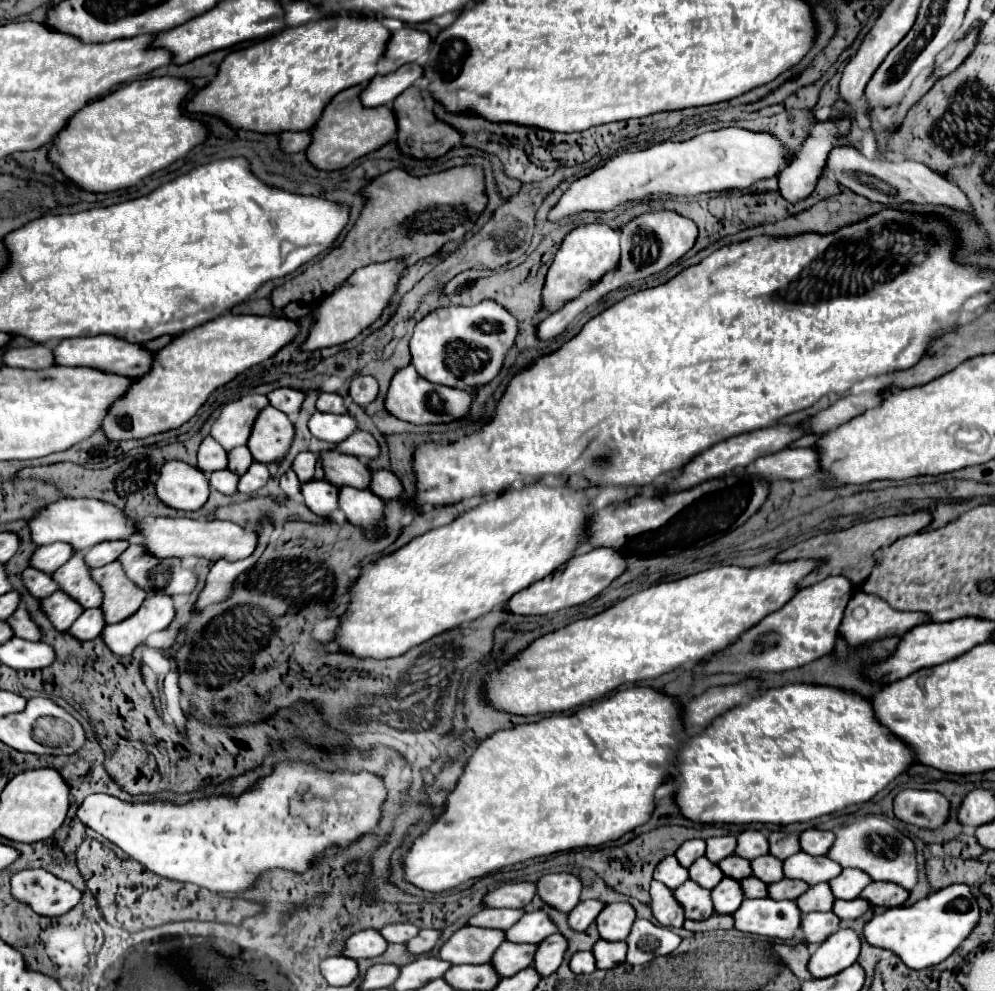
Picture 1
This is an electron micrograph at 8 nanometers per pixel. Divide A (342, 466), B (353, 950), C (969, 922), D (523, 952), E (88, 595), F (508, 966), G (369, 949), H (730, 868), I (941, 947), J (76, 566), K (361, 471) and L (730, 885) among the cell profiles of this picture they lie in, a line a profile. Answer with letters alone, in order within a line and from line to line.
A K
B G
C I
D F
E J
H
L

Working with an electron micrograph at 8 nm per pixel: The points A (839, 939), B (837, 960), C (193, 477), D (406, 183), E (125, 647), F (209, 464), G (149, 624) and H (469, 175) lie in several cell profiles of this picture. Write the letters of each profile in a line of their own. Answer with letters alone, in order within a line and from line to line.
A B
C
D H
E G
F

